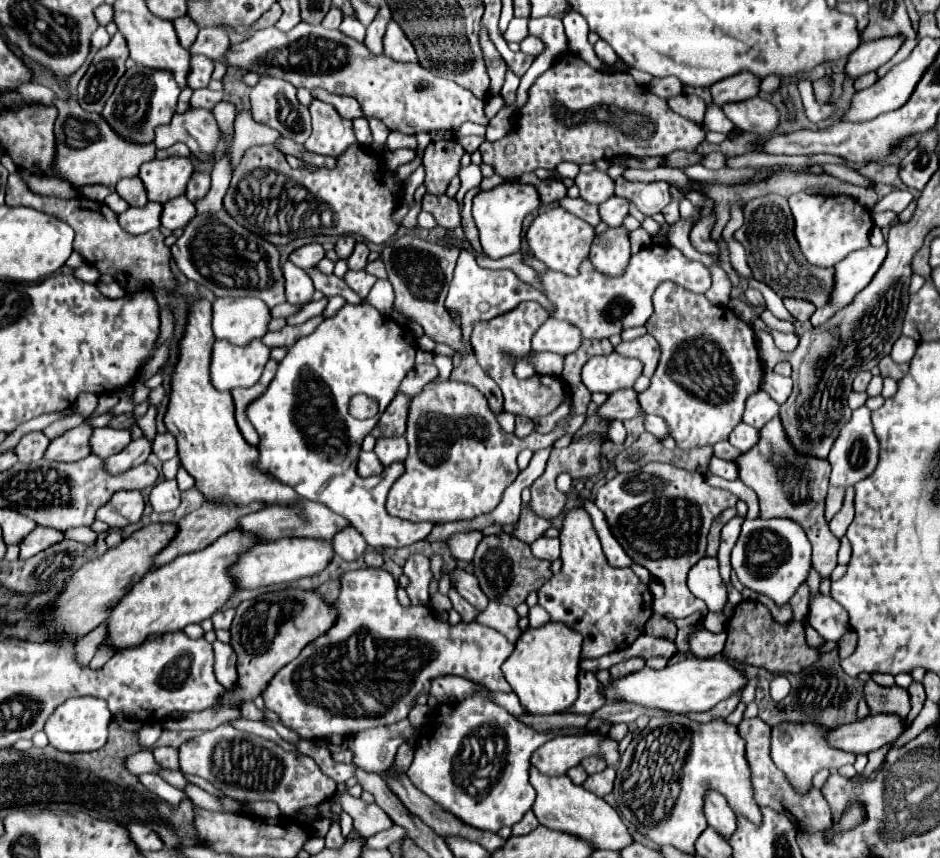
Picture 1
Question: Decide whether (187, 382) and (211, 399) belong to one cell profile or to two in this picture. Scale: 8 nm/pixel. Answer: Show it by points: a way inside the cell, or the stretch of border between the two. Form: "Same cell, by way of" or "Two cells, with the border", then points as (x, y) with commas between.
Same cell, by way of (205, 395)

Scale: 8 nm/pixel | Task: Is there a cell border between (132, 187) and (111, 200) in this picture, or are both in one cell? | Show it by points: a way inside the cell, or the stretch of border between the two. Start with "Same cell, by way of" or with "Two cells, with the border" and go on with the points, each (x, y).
Two cells, with the border (114, 191), (117, 191), (117, 194), (130, 207)

